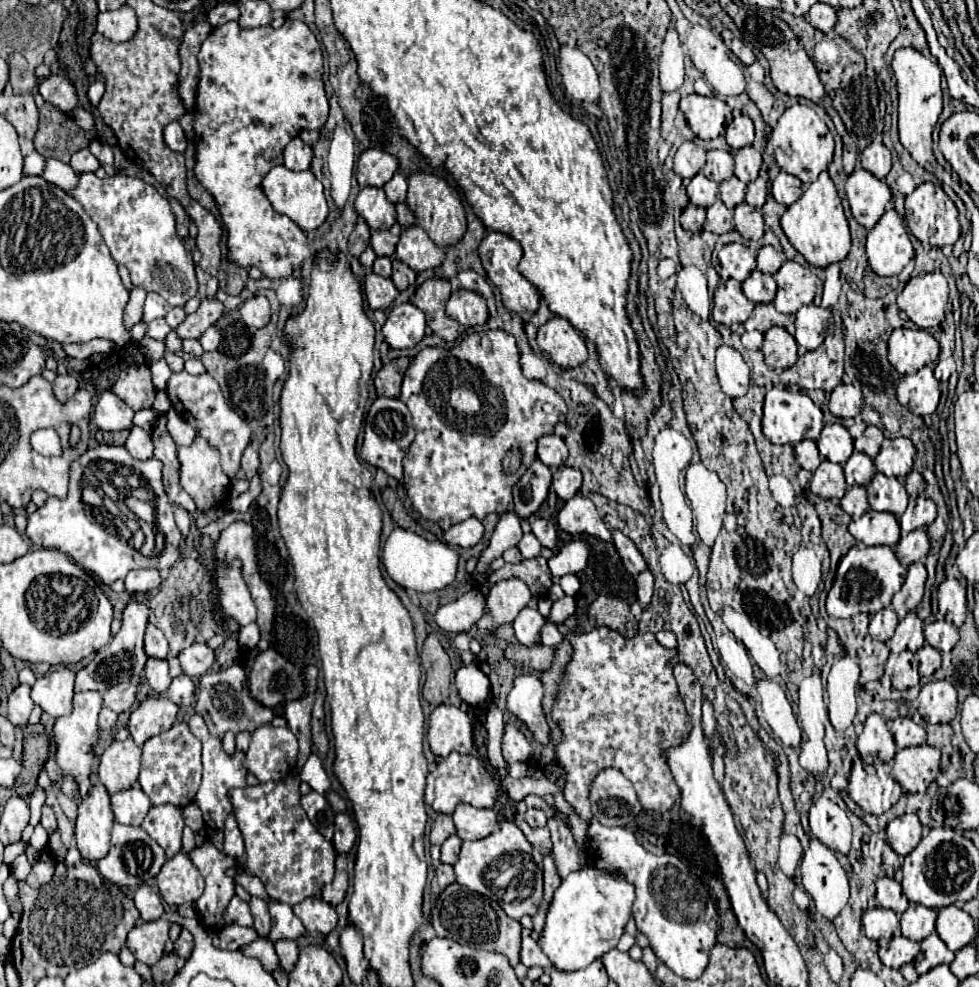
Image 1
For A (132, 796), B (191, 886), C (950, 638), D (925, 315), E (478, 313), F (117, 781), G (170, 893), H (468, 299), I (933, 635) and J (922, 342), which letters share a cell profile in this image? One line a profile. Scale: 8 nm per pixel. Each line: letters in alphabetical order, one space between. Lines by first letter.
A
B G
C I
D
E H
F
J

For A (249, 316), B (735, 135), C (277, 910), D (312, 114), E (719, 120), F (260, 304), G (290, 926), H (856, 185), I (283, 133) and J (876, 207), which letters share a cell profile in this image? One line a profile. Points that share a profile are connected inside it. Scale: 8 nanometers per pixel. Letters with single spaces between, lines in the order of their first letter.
A F
B
C G
D I
E
H J

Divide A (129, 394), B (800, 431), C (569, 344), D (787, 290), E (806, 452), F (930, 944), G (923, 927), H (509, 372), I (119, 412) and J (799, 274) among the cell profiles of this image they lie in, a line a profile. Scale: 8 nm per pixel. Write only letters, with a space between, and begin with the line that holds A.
A
B
C
D J
E
F
G
H
I

